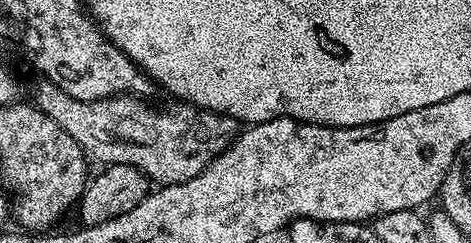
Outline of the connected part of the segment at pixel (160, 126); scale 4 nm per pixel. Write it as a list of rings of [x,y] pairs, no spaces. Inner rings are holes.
[[[42,79],[33,88],[32,103],[51,122],[63,126],[83,149],[86,157],[98,165],[135,166],[154,185],[178,184],[195,178],[223,150],[233,145],[239,135],[239,122],[227,114],[208,112],[191,104],[178,103],[178,108],[156,108],[140,96],[112,96],[106,100],[83,102],[63,94],[59,86]]]

